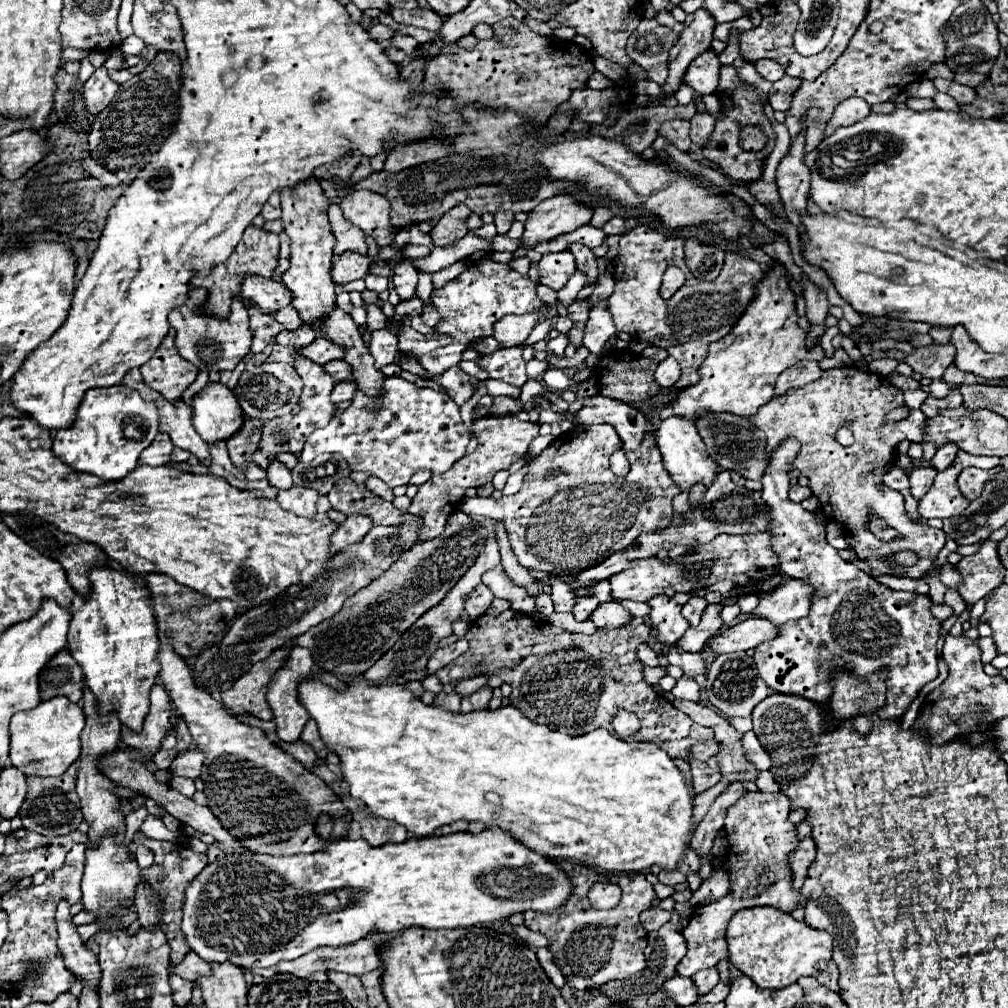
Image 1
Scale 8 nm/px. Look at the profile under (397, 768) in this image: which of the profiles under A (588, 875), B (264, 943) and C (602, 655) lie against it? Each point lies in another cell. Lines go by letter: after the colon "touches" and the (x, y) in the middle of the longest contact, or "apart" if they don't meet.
A: touches (599, 869)
B: touches (522, 843)
C: touches (555, 729)

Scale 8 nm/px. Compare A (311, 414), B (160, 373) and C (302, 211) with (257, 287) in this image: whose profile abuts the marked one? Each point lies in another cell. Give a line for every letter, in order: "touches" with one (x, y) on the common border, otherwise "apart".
A: apart
B: apart
C: touches (288, 290)

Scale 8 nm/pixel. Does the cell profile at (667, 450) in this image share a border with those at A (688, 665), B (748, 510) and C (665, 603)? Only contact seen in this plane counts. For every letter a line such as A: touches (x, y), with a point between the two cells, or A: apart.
A: apart
B: touches (714, 479)
C: apart

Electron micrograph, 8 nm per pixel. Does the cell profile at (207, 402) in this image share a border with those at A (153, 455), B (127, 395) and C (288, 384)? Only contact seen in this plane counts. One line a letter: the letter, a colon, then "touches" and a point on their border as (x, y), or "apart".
A: apart
B: apart
C: touches (238, 402)

